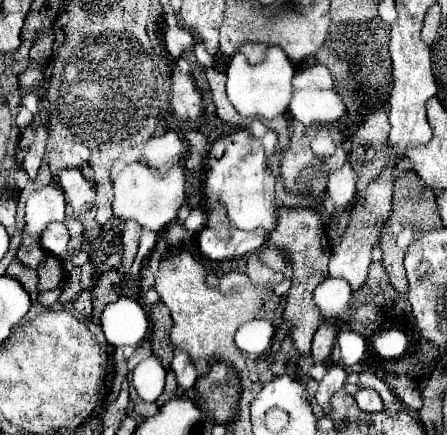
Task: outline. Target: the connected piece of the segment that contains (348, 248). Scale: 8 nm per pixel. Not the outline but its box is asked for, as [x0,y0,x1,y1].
[330,168,400,292]

